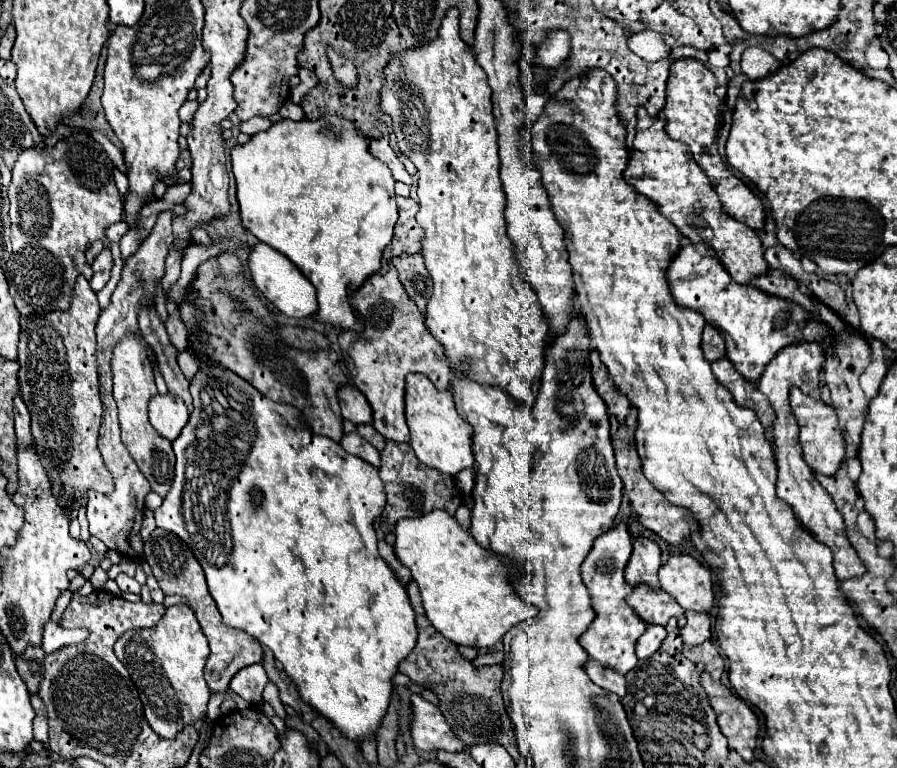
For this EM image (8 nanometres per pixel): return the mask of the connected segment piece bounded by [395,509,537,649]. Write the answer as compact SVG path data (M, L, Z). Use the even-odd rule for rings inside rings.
M433 509L415 519L401 519L395 535L395 555L411 569L429 623L453 643L493 649L513 625L537 615L537 609L513 587L513 577L529 577L529 571L481 547L453 515Z

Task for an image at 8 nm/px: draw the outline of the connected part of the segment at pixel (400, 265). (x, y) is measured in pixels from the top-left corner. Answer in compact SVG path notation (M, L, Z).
M415 253L415 255L399 255L391 261L399 273L399 281L403 283L409 299L415 301L415 305L419 307L421 313L425 313L427 301L431 297L431 275L425 267L423 255Z

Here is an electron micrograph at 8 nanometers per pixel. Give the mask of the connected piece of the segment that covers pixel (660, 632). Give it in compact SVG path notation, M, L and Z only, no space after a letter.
M649 625L647 631L641 635L641 639L637 641L637 647L635 647L637 657L639 659L649 659L661 647L665 637L667 637L665 627L661 627L661 625Z

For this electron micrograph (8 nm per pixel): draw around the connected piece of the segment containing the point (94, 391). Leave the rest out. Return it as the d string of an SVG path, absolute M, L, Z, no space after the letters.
M81 275L81 279L77 279L77 287L73 289L73 299L71 299L71 307L69 311L51 311L49 315L29 315L29 317L21 317L21 339L19 339L19 355L17 355L17 361L21 365L19 369L19 385L21 385L21 395L23 395L23 401L31 413L31 433L33 433L33 443L37 445L37 453L41 457L41 463L43 467L47 469L47 475L53 483L53 491L57 493L59 489L63 489L67 493L67 499L73 497L75 491L81 491L83 493L83 499L87 495L87 489L97 489L101 493L111 493L113 491L113 477L111 473L105 469L103 465L103 457L97 449L97 433L99 433L99 427L101 427L101 421L103 421L103 405L101 405L101 399L99 399L99 379L97 379L97 357L95 357L95 351L97 351L97 341L95 341L95 323L99 319L99 313L101 313L101 307L99 307L99 301L97 301L97 295L95 291L89 287L87 279Z

